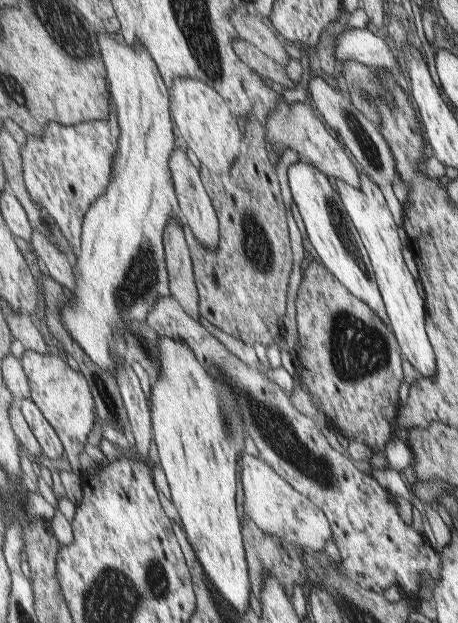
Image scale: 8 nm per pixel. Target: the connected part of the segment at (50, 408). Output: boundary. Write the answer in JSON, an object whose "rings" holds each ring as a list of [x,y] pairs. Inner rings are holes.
{"rings":[[[28,350],[23,354],[22,363],[32,390],[32,399],[62,440],[72,470],[80,474],[83,469],[79,456],[87,446],[89,434],[93,432],[97,418],[96,402],[87,378],[81,371],[77,372],[75,368],[71,368],[62,353],[41,354]]]}

